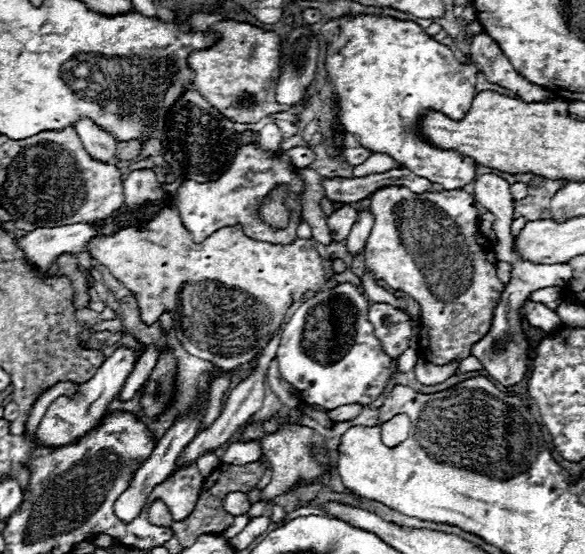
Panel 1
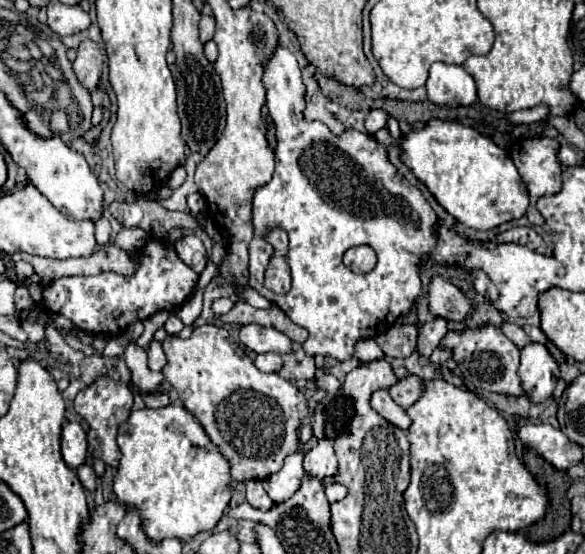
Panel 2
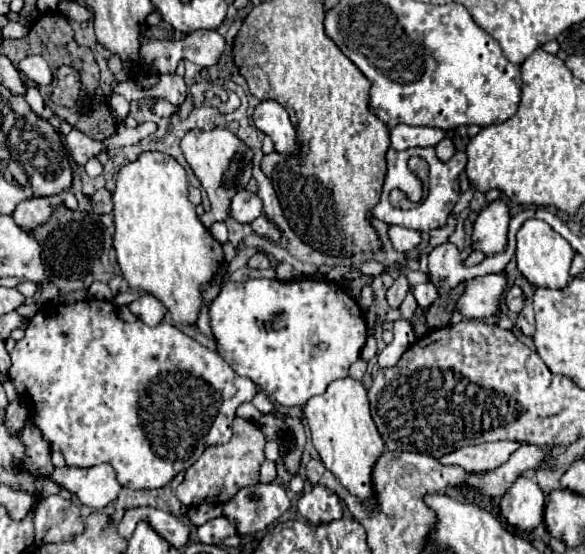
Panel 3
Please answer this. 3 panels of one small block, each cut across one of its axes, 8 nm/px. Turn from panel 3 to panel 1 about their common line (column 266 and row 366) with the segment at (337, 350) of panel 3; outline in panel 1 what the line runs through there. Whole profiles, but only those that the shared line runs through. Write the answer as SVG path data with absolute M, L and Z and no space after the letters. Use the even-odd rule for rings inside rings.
M338 284L304 300L282 330L276 360L282 378L300 392L302 400L324 410L344 404L372 404L384 394L394 374L392 358L388 358L368 322L368 300L352 284Z

